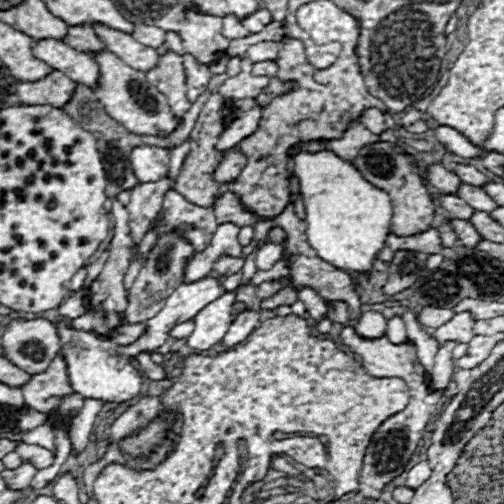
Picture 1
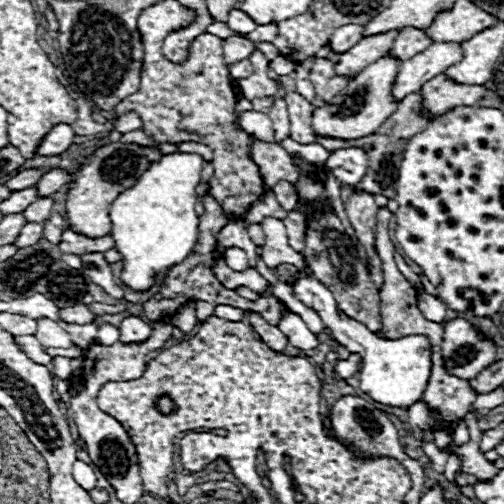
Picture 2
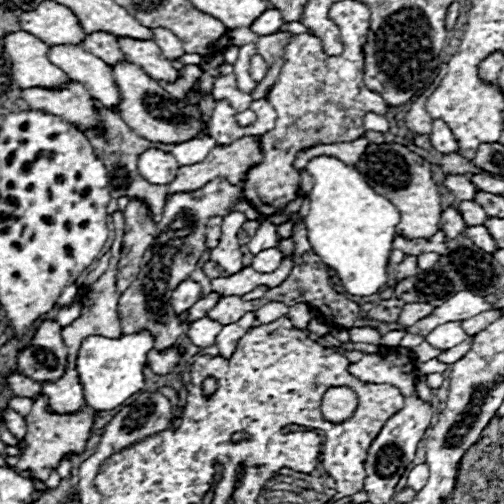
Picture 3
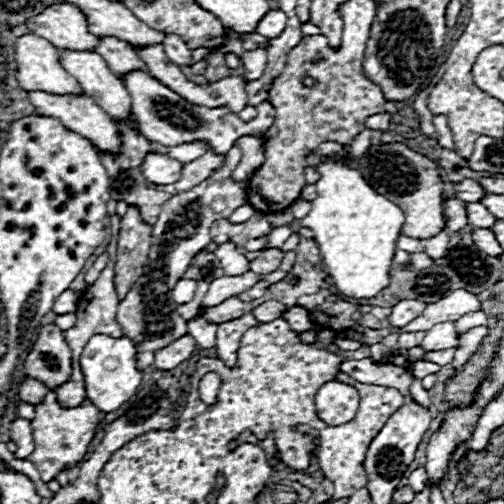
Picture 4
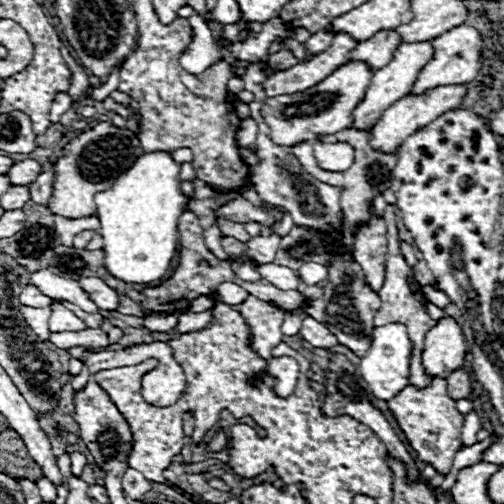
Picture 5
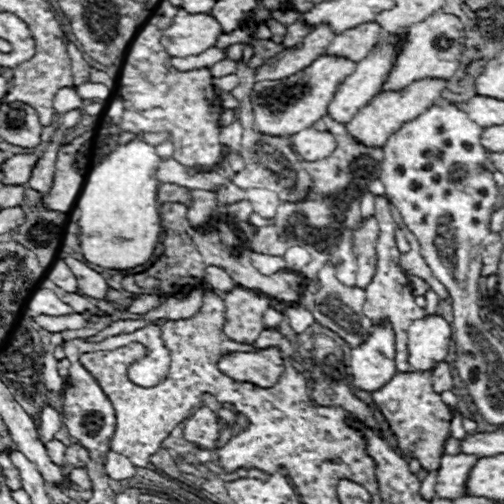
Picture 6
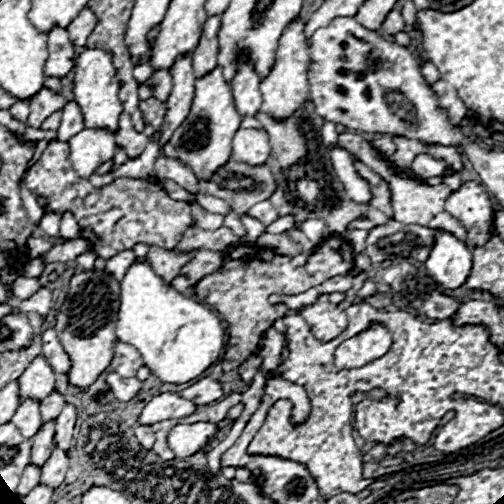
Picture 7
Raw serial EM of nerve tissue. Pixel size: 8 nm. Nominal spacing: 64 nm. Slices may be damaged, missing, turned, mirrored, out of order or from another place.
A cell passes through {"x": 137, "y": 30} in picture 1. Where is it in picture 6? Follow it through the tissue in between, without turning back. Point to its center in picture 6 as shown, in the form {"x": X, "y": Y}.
{"x": 297, "y": 32}

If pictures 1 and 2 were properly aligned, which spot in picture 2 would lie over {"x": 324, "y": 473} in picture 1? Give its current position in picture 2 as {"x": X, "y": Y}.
{"x": 179, "y": 473}

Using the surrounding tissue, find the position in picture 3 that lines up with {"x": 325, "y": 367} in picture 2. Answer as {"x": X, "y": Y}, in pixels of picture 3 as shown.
{"x": 178, "y": 367}

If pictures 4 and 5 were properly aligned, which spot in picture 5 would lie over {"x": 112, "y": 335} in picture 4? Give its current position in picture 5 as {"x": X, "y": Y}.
{"x": 386, "y": 322}

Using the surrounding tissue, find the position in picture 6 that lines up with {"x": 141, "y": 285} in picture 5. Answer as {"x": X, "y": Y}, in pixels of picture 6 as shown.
{"x": 123, "y": 268}

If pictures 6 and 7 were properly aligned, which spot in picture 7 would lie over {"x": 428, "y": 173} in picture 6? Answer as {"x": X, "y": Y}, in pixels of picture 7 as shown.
{"x": 352, "y": 81}

